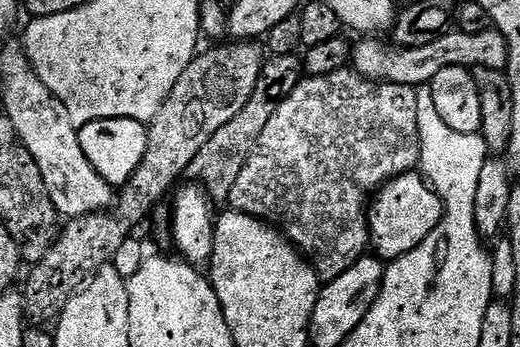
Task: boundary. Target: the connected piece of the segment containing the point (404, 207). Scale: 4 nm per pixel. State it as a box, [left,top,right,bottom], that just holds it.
[368,173,444,260]

